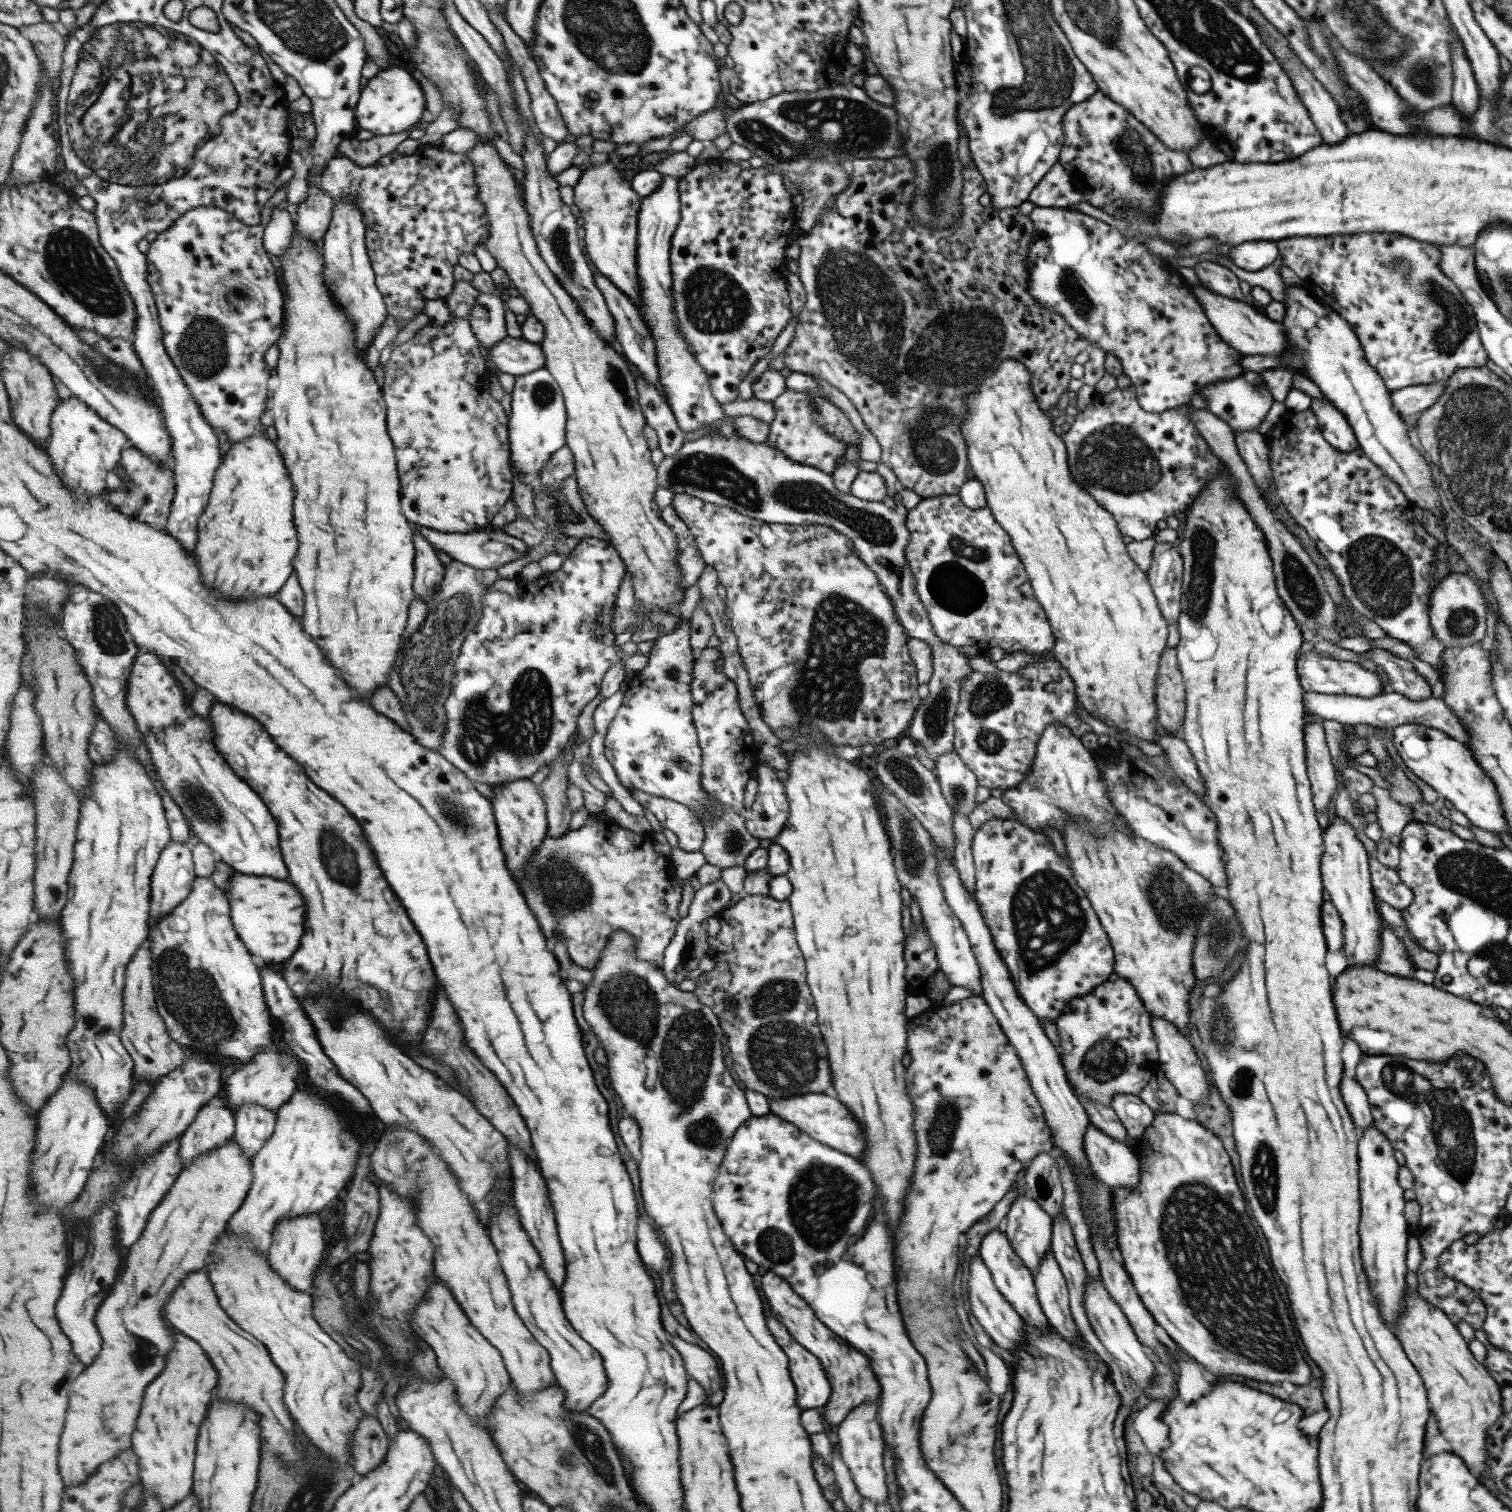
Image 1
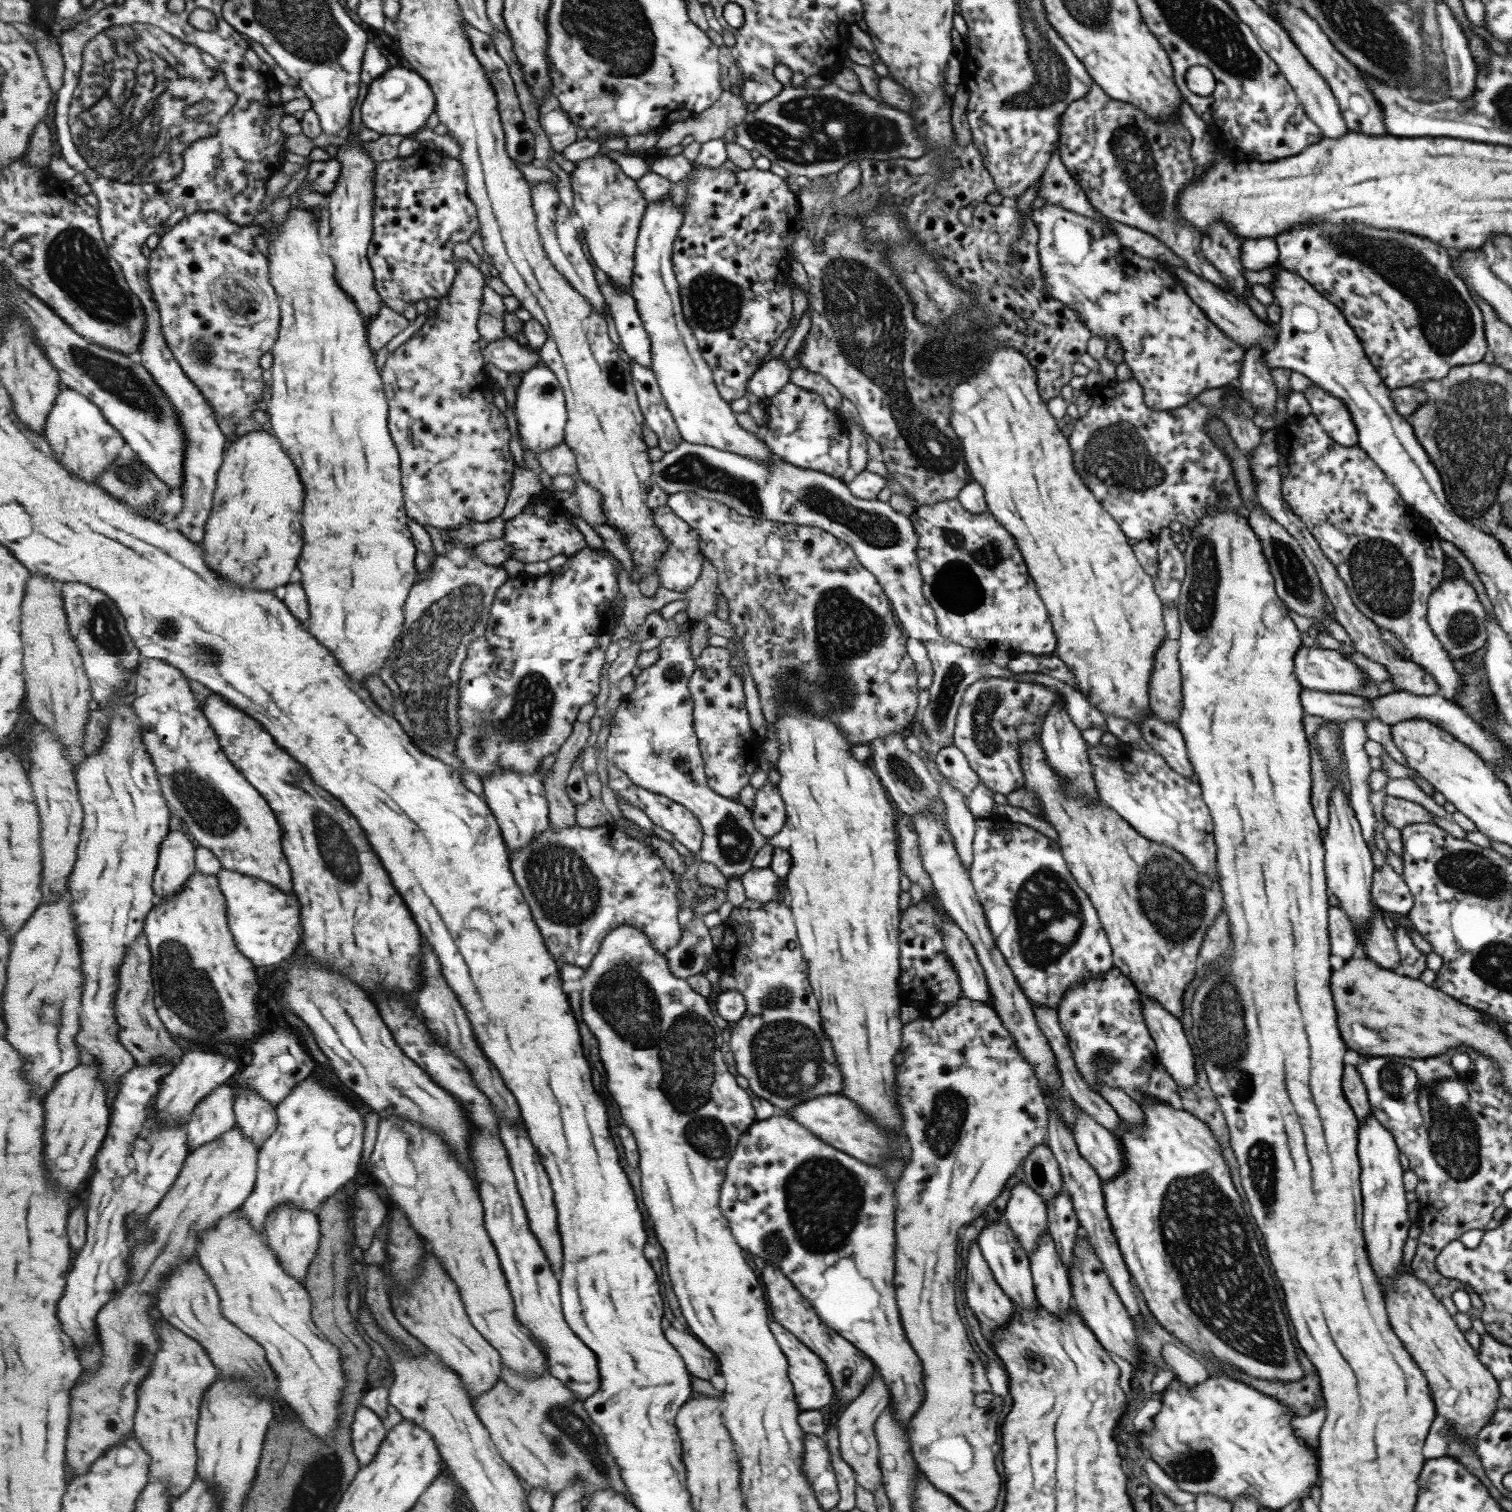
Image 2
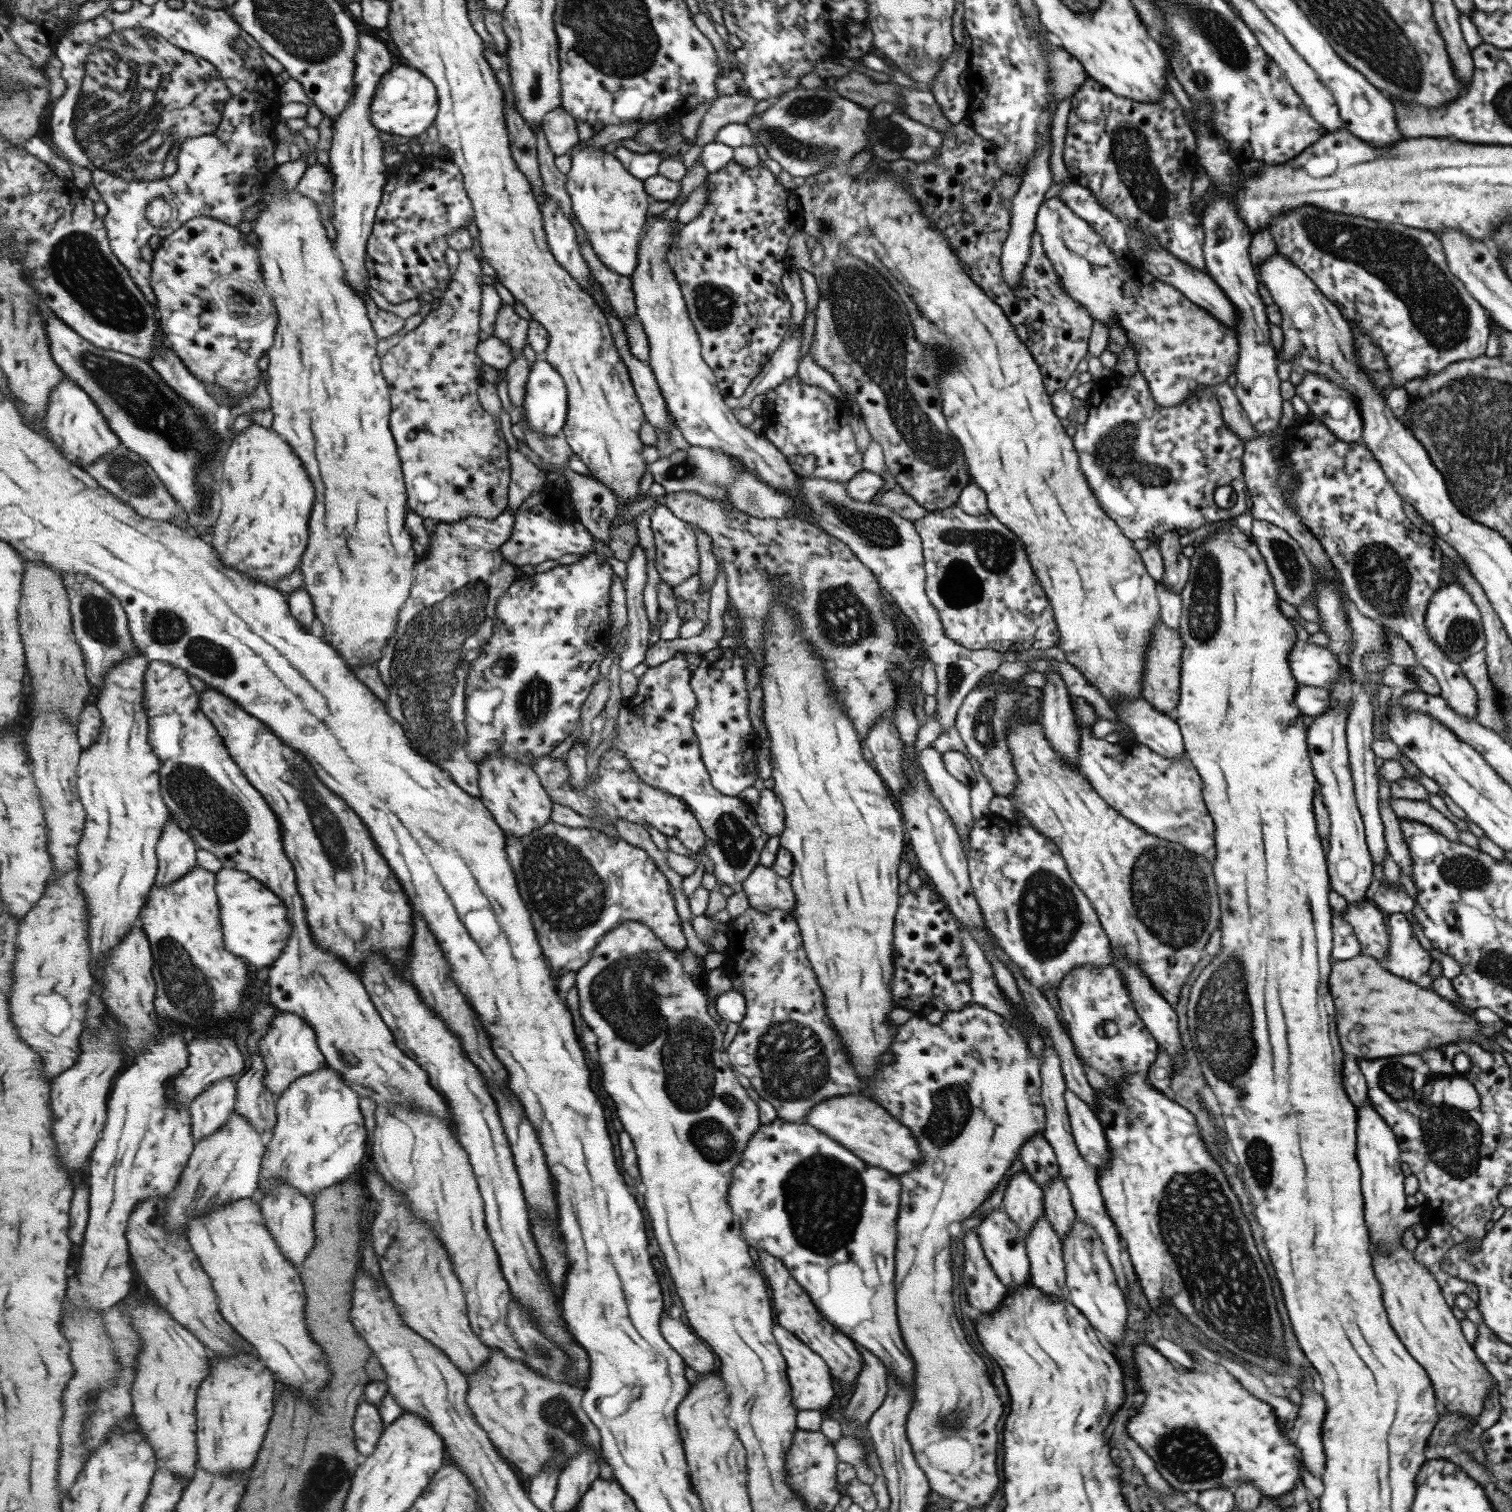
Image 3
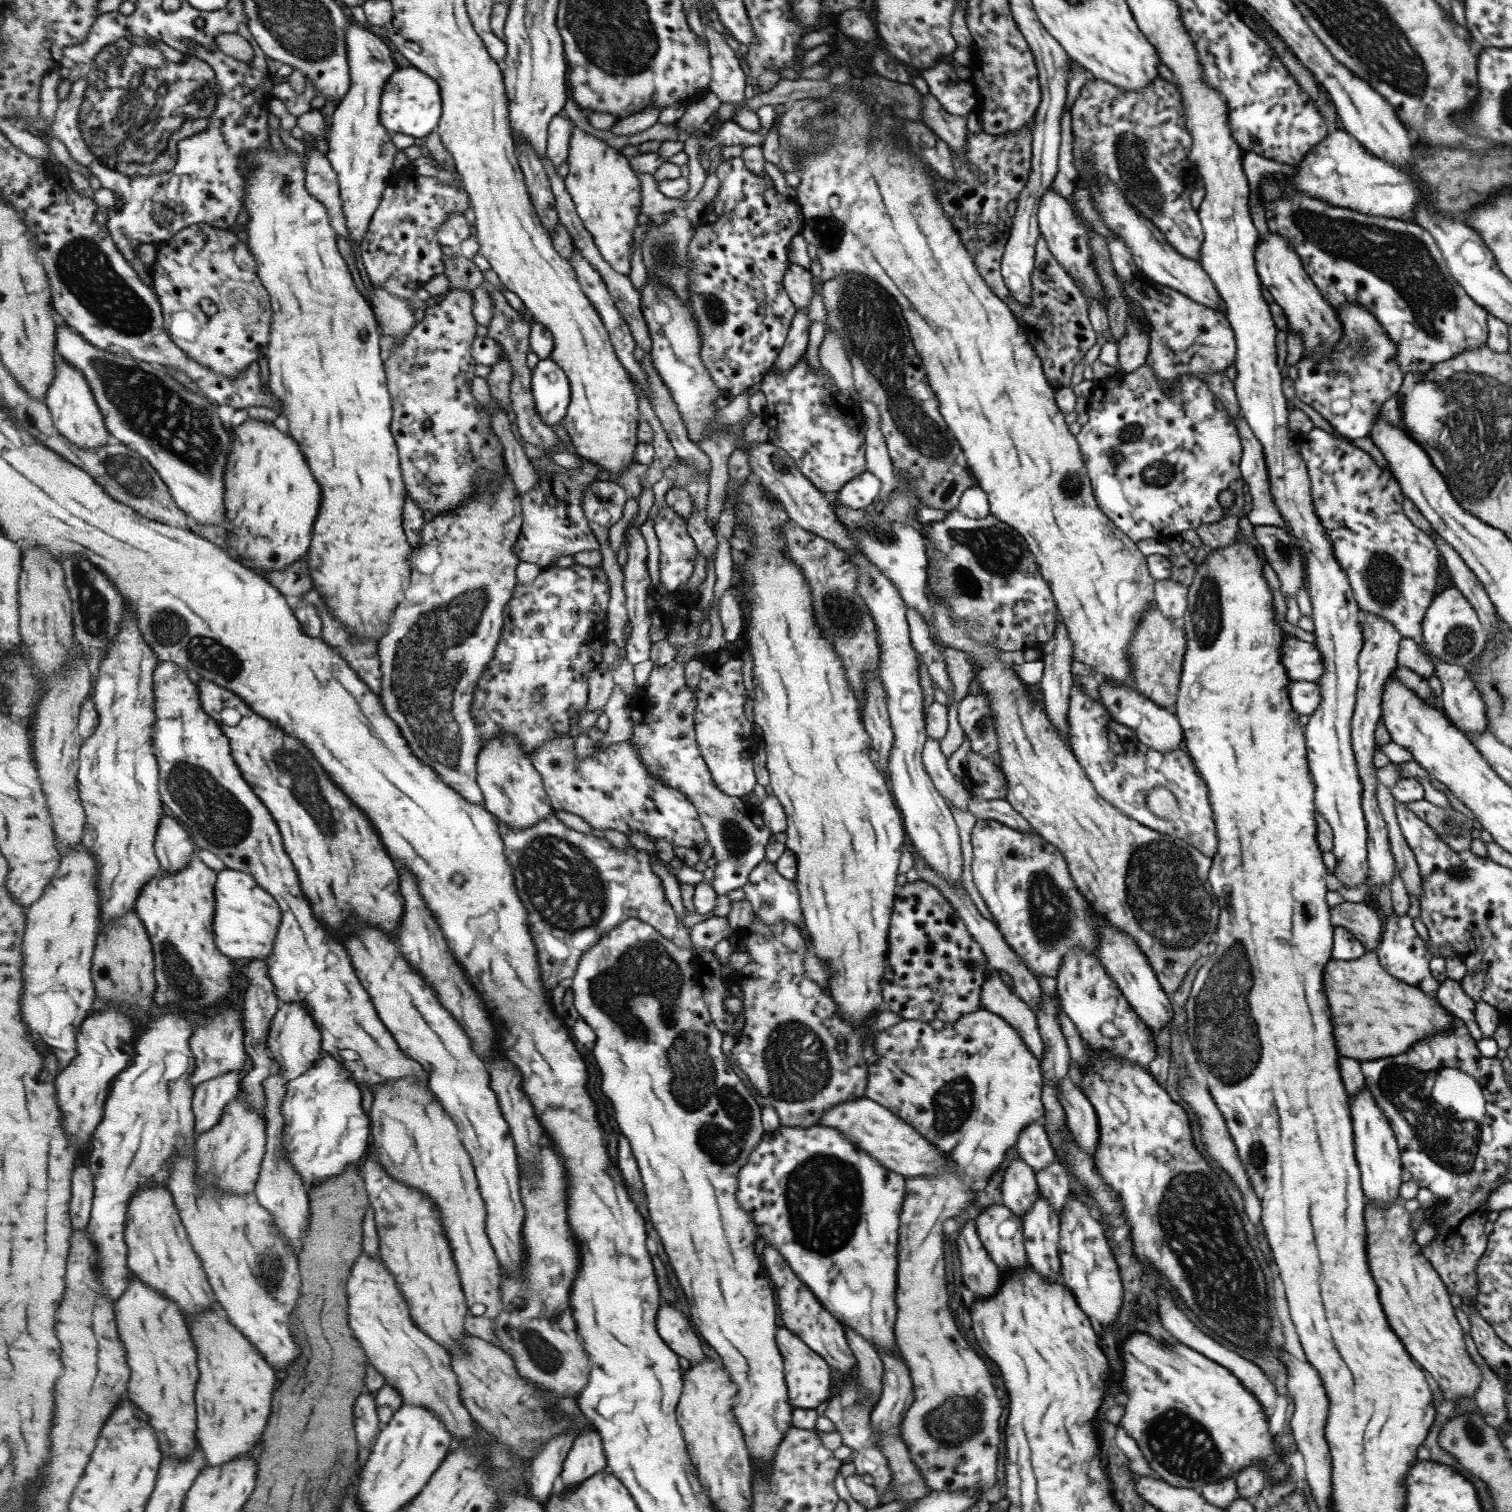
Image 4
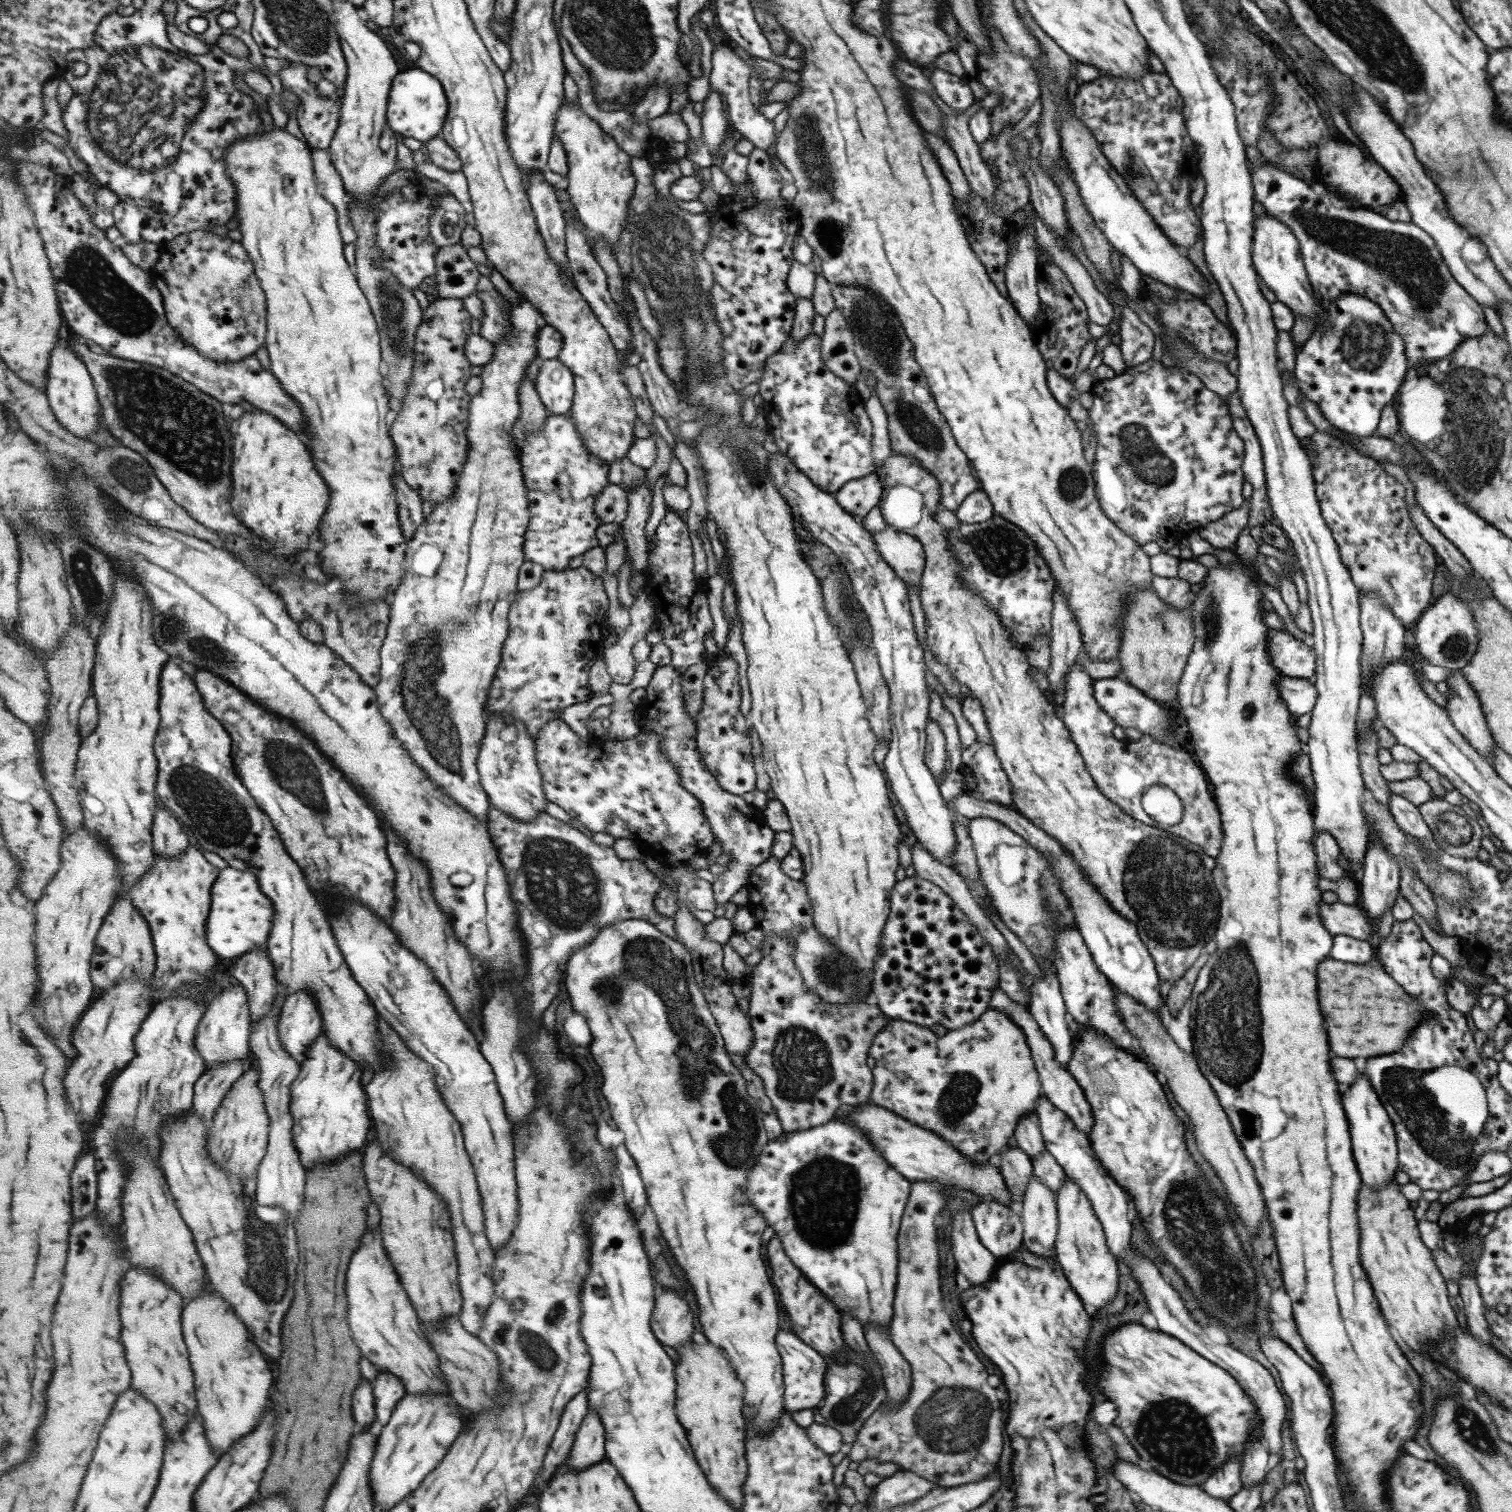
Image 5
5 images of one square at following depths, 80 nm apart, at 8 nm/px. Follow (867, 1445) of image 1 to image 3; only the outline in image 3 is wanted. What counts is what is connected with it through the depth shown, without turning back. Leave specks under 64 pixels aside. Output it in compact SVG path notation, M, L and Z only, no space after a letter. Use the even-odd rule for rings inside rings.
M854 1342L855 1350L861 1356L861 1372L854 1381L854 1390L847 1404L844 1406L844 1418L852 1426L866 1426L866 1422L875 1412L887 1392L886 1371L877 1357L865 1351L858 1342ZM841 1435L834 1442L836 1459L846 1464L851 1464L855 1470L855 1479L867 1486L874 1481L876 1474L866 1463L866 1450L862 1442L853 1435Z

